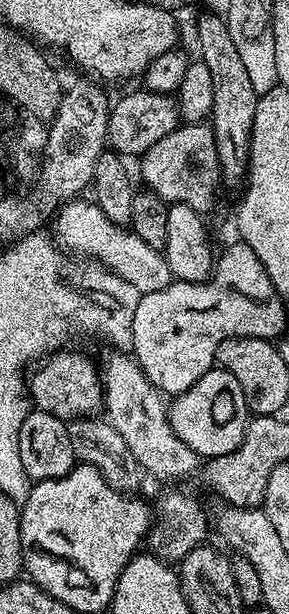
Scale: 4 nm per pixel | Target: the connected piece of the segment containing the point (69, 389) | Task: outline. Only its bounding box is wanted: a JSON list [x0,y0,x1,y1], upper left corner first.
[27,352,104,420]

